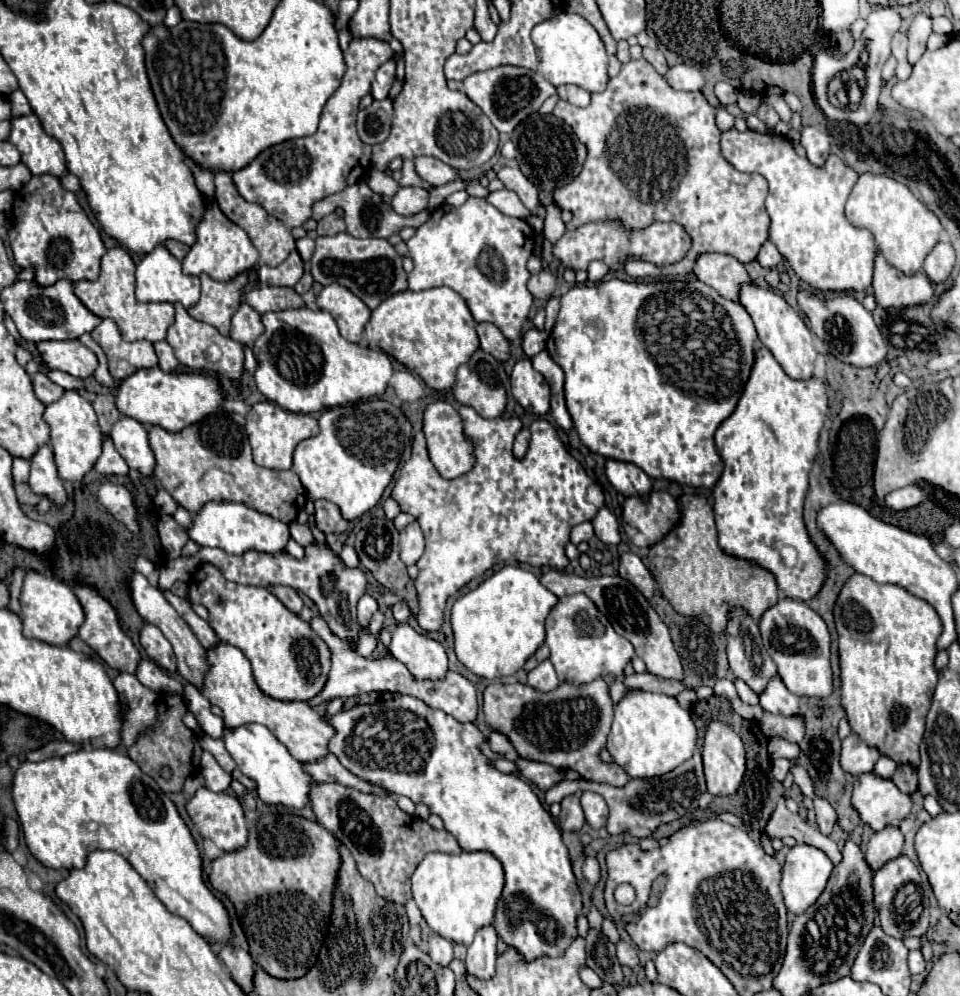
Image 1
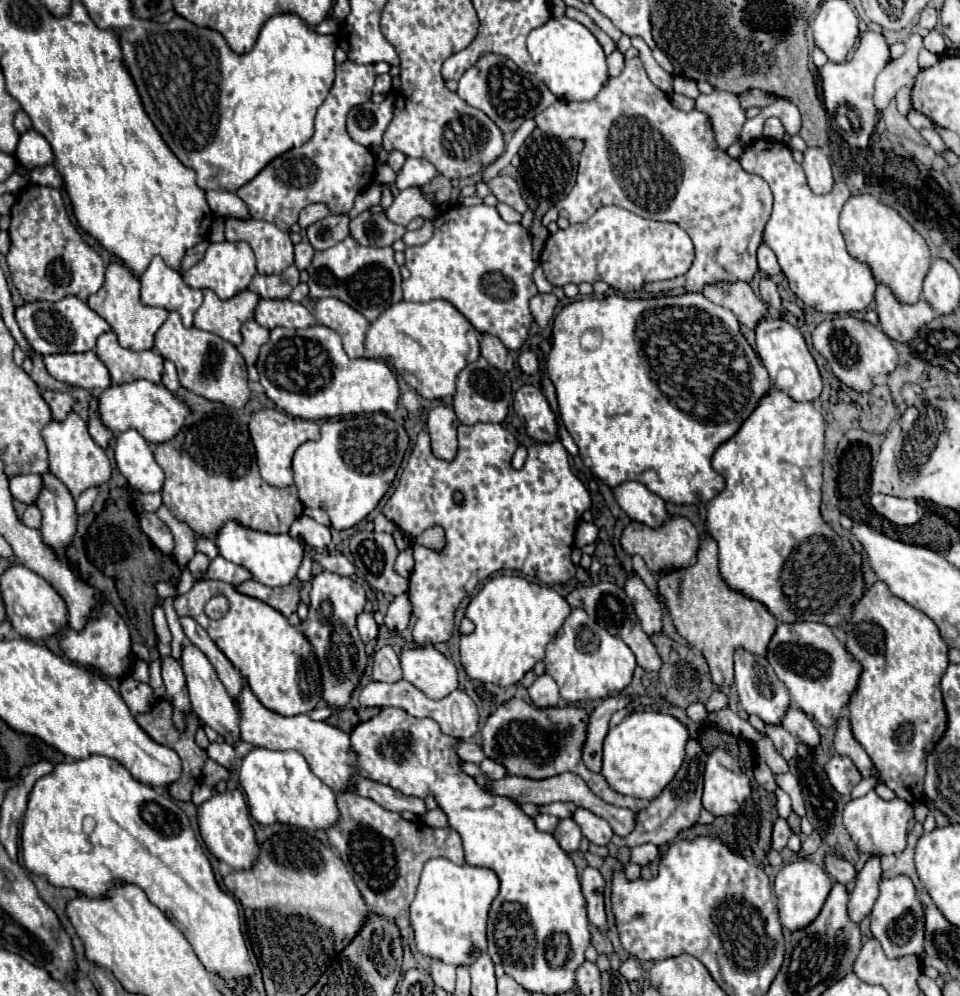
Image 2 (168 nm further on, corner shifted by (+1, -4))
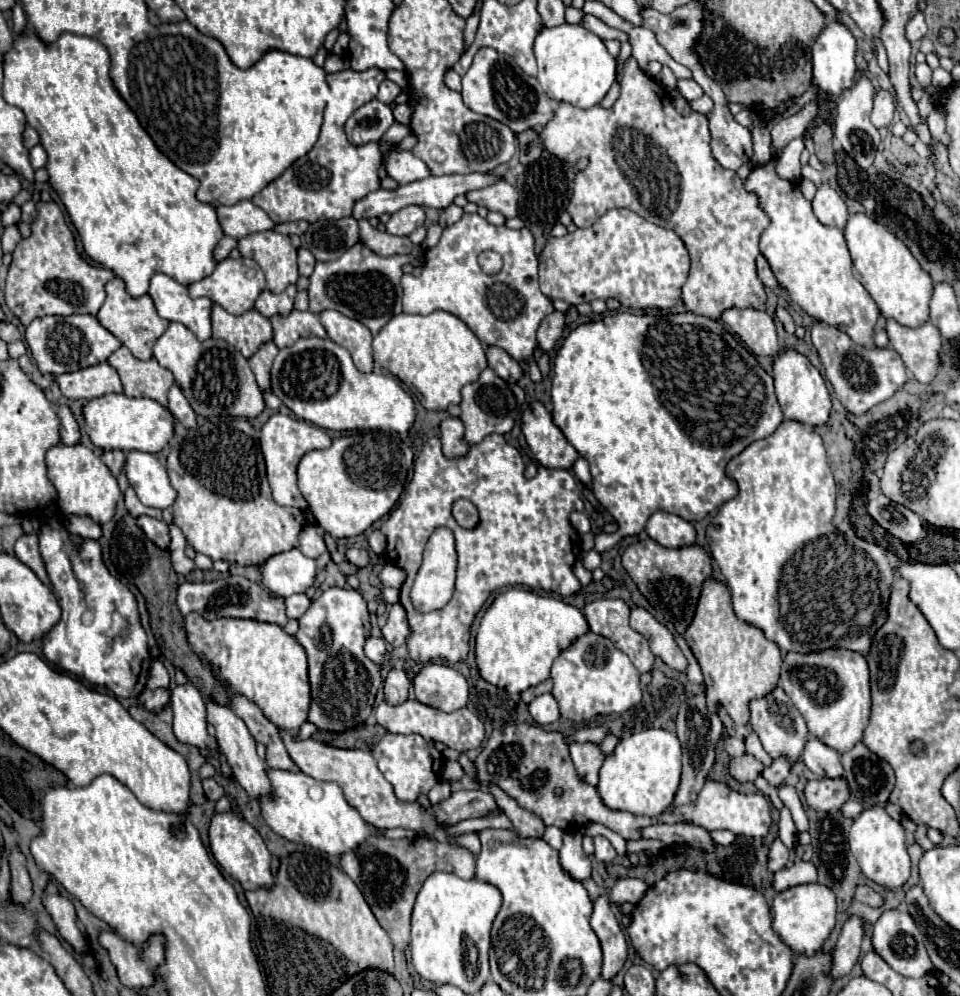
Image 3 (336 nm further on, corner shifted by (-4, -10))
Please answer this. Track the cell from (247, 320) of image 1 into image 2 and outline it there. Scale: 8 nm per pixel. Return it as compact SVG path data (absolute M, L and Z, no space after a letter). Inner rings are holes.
M247 320L241 326L241 336L243 336L243 342L237 346L237 350L243 354L247 364L255 364L259 348L269 340L269 330L259 326L255 320Z

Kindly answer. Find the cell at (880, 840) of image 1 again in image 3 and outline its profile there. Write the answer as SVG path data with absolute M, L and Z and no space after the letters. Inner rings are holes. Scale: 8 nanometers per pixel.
M850 916L848 922L842 928L842 934L834 946L832 952L832 966L830 966L830 976L834 980L844 978L850 974L852 966L856 964L860 956L860 942L862 942L862 918L860 916Z

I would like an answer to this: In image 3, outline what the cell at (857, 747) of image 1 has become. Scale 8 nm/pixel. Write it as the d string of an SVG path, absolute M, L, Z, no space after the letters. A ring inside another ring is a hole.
M844 778L812 780L804 788L806 804L808 804L808 808L814 808L816 812L840 810L840 806L848 800L848 796L850 796L850 792L848 792Z

